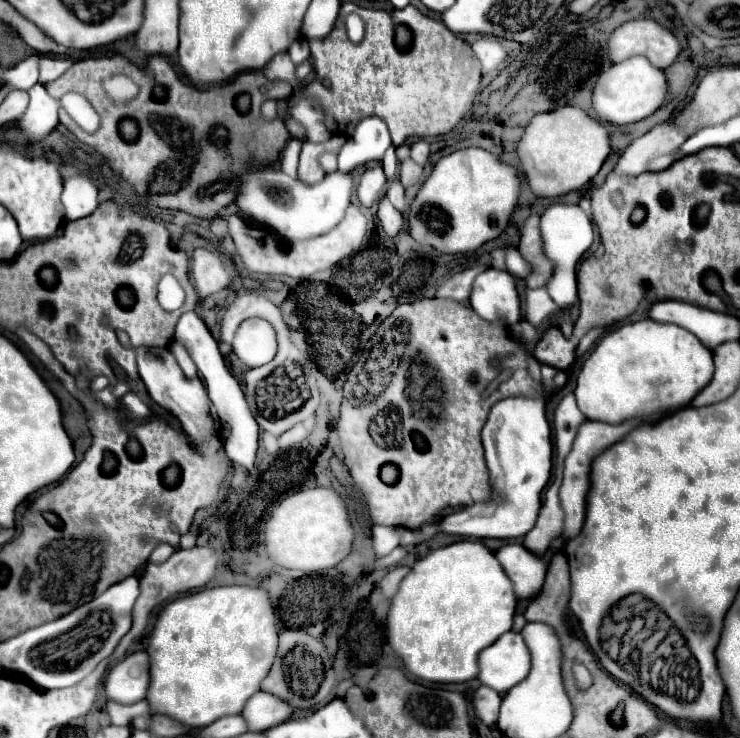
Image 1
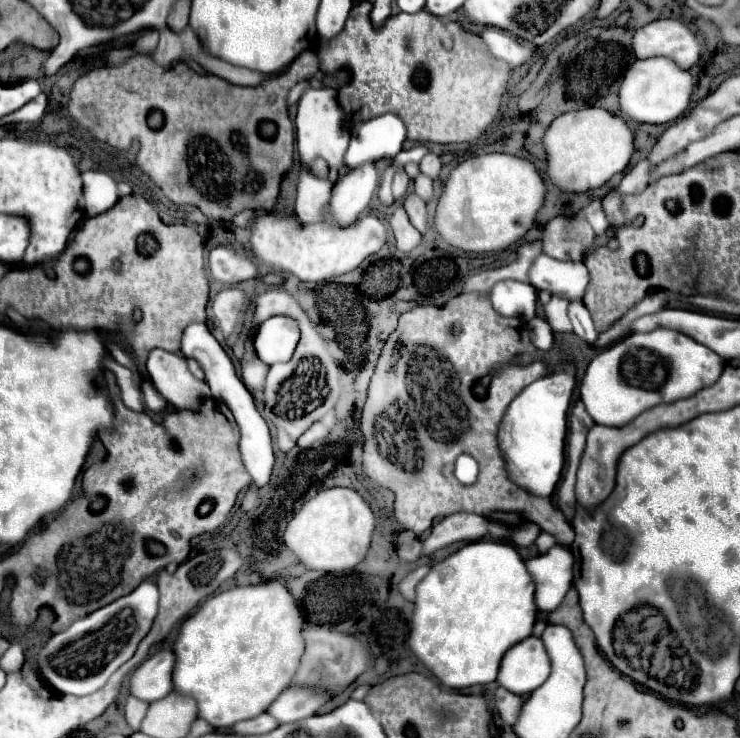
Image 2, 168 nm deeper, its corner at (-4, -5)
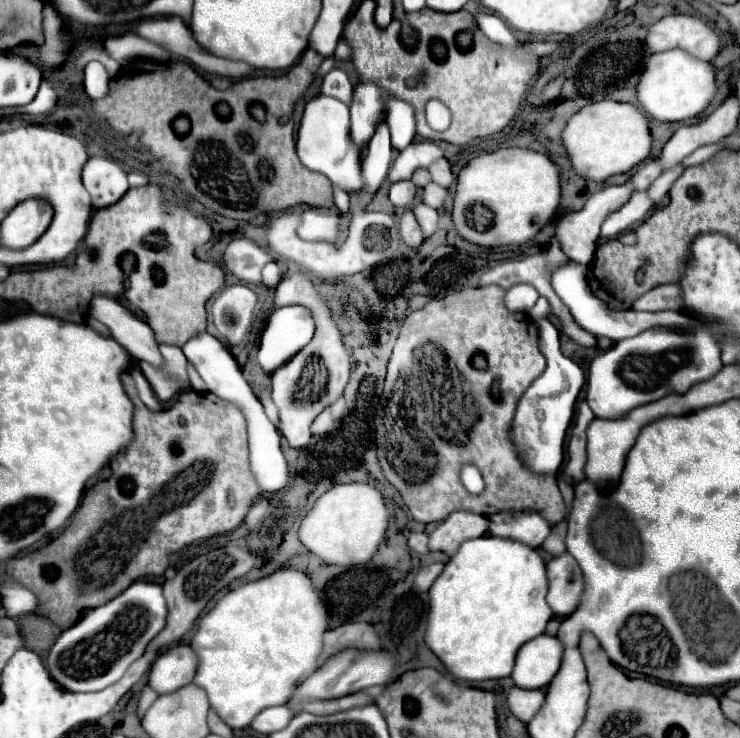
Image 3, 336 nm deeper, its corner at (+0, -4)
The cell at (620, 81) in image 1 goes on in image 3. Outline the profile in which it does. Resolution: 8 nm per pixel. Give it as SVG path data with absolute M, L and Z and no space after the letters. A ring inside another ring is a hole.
M667 50L645 58L645 70L637 82L641 110L659 122L679 122L703 112L715 96L715 72L709 62L697 60L683 50Z

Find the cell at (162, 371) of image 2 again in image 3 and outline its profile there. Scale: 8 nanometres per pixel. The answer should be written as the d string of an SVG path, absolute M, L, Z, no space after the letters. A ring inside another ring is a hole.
M105 296L93 298L91 314L111 330L111 336L135 360L143 360L147 364L153 364L155 368L161 368L163 356L159 352L159 346L155 348L155 336L153 330L147 326L147 322L139 320L117 300Z

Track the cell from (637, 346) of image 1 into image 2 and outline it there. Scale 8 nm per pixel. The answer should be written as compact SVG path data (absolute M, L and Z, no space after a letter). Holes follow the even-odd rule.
M659 327L651 333L627 335L623 341L617 341L605 351L601 351L589 363L579 391L581 391L581 401L585 403L585 409L593 417L595 423L609 425L609 427L621 427L633 421L645 409L651 409L653 405L691 397L699 389L713 385L719 379L719 375L721 375L721 357L717 353L713 353L711 349L707 349L705 345L693 341L691 337L683 333L675 333L671 329Z

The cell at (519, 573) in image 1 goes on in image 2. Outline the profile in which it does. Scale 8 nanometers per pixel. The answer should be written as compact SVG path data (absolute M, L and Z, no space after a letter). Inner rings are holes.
M555 545L549 553L527 561L535 579L535 601L541 611L555 611L573 585L573 555L567 547Z

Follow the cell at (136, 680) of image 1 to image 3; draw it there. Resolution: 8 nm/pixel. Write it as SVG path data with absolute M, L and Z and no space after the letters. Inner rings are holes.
M177 644L157 656L157 660L149 670L147 686L153 688L157 694L175 692L191 684L195 668L197 668L197 656L193 654L193 650L185 644Z

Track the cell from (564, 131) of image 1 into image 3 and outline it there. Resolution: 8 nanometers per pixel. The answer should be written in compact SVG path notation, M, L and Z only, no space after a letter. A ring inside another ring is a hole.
M601 100L581 108L573 114L561 132L561 140L573 170L593 182L603 182L613 174L629 172L635 164L645 160L651 150L649 124L643 112L633 104Z

